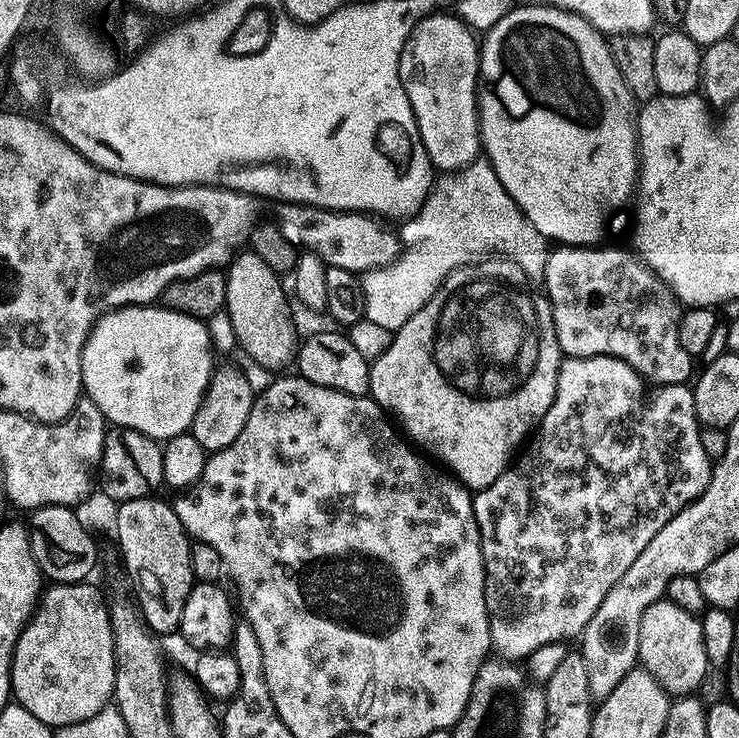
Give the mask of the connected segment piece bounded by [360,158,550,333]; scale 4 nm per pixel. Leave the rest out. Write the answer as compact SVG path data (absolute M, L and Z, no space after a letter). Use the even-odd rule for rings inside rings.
M477 158L467 168L457 172L440 174L435 177L432 189L428 192L420 211L407 221L402 236L407 241L406 247L395 263L386 268L375 268L363 273L360 285L366 298L364 319L374 322L374 326L382 326L382 330L396 333L426 302L430 302L438 286L444 283L448 275L456 268L467 264L475 264L485 258L503 258L518 262L522 266L525 277L543 277L550 251L549 241L524 217L524 211L506 194L506 186L498 182L498 174L494 174L492 164L486 158Z

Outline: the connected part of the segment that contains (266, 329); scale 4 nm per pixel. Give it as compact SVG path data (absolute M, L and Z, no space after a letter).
M251 250L237 251L226 268L225 309L236 335L239 351L244 351L260 368L284 368L293 363L298 351L298 335L288 313L286 284L281 273L270 270L258 254Z

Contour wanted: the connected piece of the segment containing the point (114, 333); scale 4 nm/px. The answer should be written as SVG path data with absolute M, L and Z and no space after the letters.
M163 306L115 308L92 327L82 350L82 392L102 410L109 425L138 430L151 440L167 442L191 429L214 375L212 355L212 338L203 320Z

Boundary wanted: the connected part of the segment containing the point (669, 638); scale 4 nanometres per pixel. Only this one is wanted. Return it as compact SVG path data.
M668 599L654 602L654 606L642 614L639 663L670 694L692 694L700 683L705 683L710 672L706 658L706 646L702 642L702 626L699 615L687 612L682 606L674 606Z

